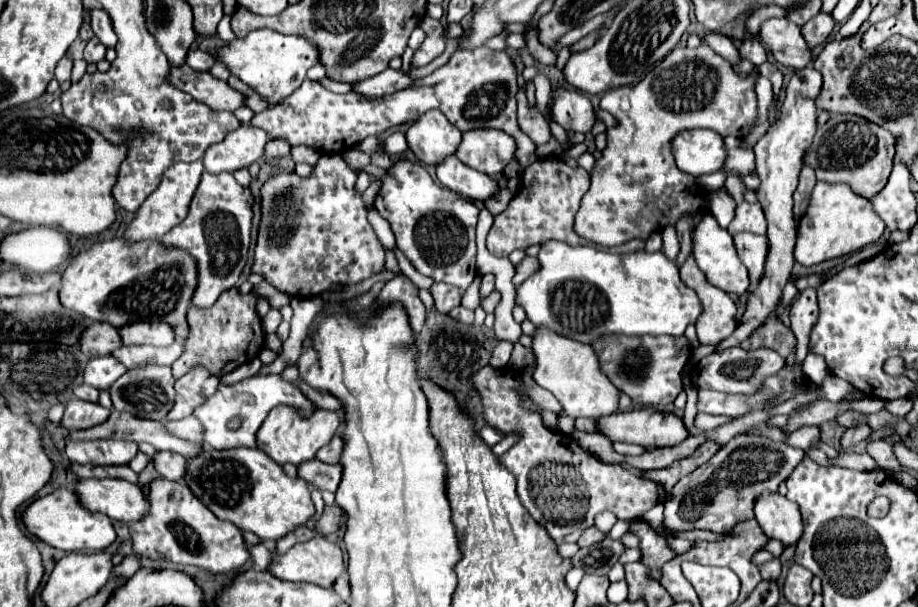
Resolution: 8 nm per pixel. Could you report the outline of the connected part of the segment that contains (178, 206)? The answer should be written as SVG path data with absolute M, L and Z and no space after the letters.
M202 161L176 163L170 169L166 169L160 187L140 205L140 209L134 215L134 219L126 227L124 239L128 243L160 241L162 235L166 235L170 229L174 229L176 225L180 225L182 219L186 219L186 215L188 215L188 207L190 207L190 201L192 201L192 195L194 195L198 183L200 183L200 173L202 171L204 171Z

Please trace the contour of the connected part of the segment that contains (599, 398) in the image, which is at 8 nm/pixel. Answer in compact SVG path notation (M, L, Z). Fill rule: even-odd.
M540 327L532 337L534 357L536 357L536 371L534 381L548 389L562 405L568 417L590 417L600 419L604 415L612 415L618 411L620 391L610 383L610 379L602 373L598 355L594 353L592 345L582 345L562 335L554 335L548 329Z

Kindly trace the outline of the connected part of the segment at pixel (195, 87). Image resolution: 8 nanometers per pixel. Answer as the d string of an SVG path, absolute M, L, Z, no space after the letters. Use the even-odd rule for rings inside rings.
M172 67L170 71L170 83L178 89L190 93L196 101L202 101L214 111L236 111L238 107L244 107L246 95L230 87L222 79L214 79L210 73L194 71L192 67Z

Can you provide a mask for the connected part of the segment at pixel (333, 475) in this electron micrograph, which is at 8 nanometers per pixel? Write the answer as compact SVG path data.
M310 459L304 461L302 465L298 465L298 477L302 477L304 481L316 485L320 491L332 491L336 493L340 481L342 481L342 465L326 465L324 461L318 459Z

